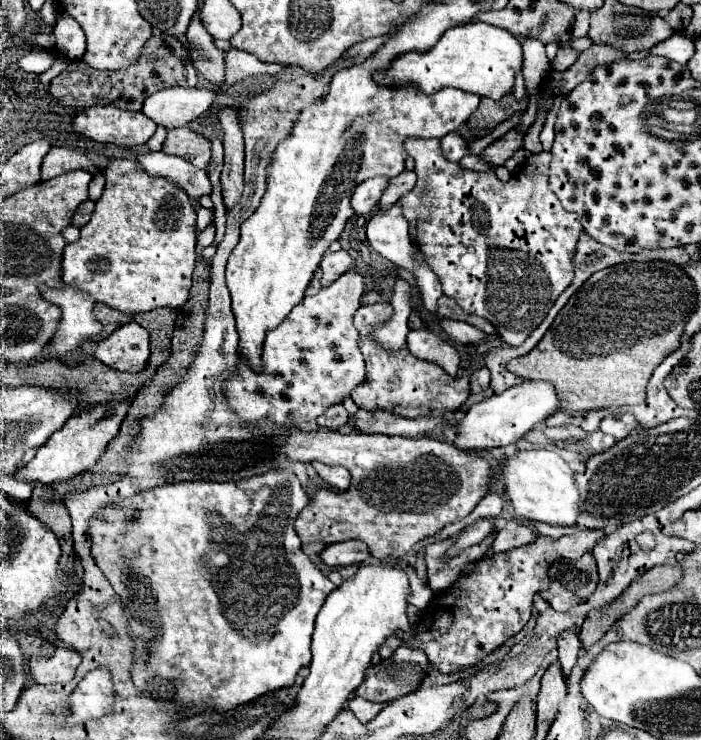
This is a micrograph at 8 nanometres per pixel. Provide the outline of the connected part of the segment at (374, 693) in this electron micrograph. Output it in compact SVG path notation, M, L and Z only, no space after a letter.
M401 646L391 658L369 666L365 682L355 690L371 702L391 702L415 692L427 674L427 656L419 648Z

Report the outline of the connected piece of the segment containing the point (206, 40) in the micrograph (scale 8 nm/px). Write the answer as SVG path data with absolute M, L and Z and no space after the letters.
M197 14L193 16L189 28L187 28L187 38L191 42L189 46L189 58L193 66L211 82L211 84L221 84L223 78L223 52L213 46L213 38L205 34L205 28L201 22L197 22Z

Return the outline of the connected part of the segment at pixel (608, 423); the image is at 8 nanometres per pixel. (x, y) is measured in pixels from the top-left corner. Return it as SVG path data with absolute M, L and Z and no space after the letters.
M609 414L609 416L605 416L605 418L601 420L601 426L599 426L601 432L611 434L611 436L615 436L617 440L625 438L633 428L637 428L637 422L635 422L633 414L621 414L621 416L611 416L611 414Z

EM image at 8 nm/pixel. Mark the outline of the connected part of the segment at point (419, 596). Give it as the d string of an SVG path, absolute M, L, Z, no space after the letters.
M415 572L409 574L409 582L411 582L411 586L413 586L413 598L409 598L409 602L411 602L413 606L417 606L419 610L425 610L425 608L429 606L431 598L433 598L431 588L429 588Z

